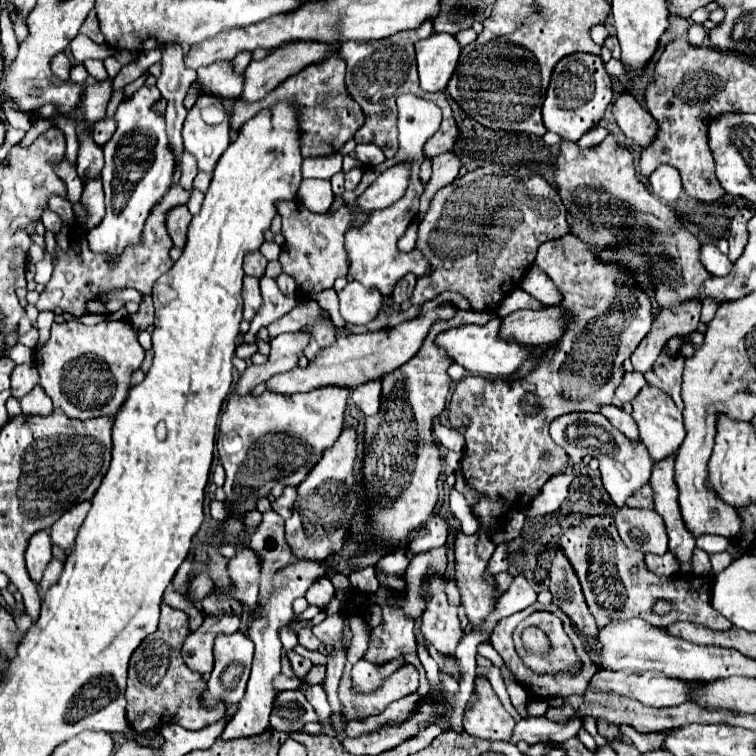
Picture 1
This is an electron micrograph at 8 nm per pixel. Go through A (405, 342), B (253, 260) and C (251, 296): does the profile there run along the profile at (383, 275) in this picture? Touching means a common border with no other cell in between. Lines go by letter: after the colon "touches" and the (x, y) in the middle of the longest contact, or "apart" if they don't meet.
A: apart
B: apart
C: apart

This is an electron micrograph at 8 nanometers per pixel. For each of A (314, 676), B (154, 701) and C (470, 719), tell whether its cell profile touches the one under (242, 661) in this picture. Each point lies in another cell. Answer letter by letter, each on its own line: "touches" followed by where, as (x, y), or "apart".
A: apart
B: touches (205, 704)
C: apart

